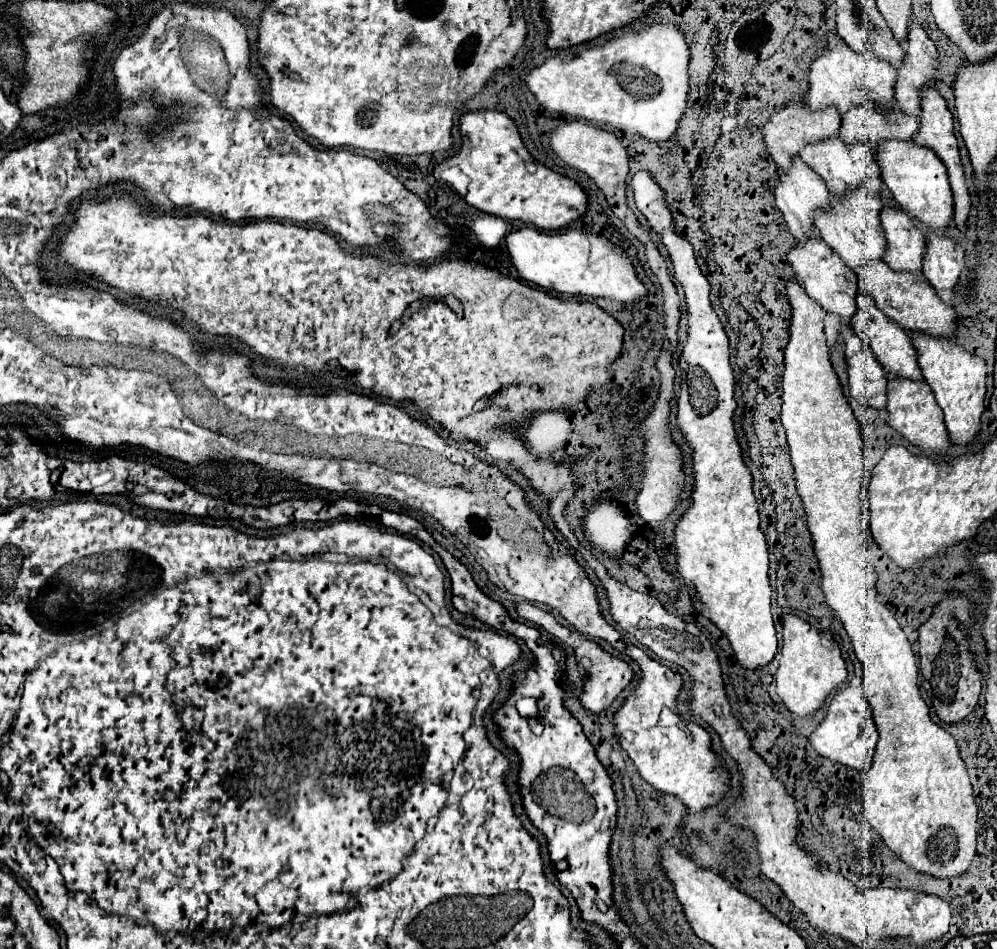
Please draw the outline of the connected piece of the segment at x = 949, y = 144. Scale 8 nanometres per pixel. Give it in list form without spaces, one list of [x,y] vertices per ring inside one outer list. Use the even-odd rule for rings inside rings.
[[[925,88],[921,92],[921,98],[923,98],[923,112],[921,112],[921,118],[919,118],[921,128],[919,128],[917,136],[913,138],[913,142],[919,144],[919,146],[931,148],[943,160],[943,164],[947,166],[949,182],[951,182],[953,196],[955,196],[955,226],[961,234],[965,234],[969,212],[971,212],[971,196],[969,196],[969,190],[967,190],[967,184],[965,184],[965,176],[963,176],[965,170],[963,170],[961,156],[959,156],[959,144],[957,144],[957,138],[955,138],[955,132],[953,132],[953,116],[951,116],[945,100],[939,96],[939,92],[935,88]]]

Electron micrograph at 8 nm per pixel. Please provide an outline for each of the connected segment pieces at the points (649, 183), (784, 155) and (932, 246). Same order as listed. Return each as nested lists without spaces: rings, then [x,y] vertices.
[[[639,170],[633,180],[635,204],[647,216],[653,228],[671,228],[675,232],[675,220],[665,200],[665,190],[657,184],[655,176],[649,170]]]
[[[793,104],[771,118],[771,122],[763,128],[763,136],[773,160],[779,164],[779,168],[787,168],[791,160],[799,158],[799,150],[803,146],[815,144],[815,140],[825,140],[827,136],[837,136],[839,124],[841,124],[841,118],[835,112],[835,108],[827,108],[823,112],[811,112],[805,104]]]
[[[929,234],[923,258],[923,276],[935,290],[953,290],[965,264],[963,248],[947,236]]]

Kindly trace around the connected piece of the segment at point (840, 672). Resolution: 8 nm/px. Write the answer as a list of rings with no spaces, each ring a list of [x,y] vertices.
[[[787,612],[783,616],[783,648],[779,658],[779,670],[775,674],[777,694],[785,706],[797,714],[807,716],[823,706],[825,698],[847,678],[847,666],[841,656],[839,644],[833,636],[823,634],[801,616]]]

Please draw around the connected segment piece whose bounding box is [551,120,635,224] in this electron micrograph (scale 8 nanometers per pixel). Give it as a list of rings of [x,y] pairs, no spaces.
[[[573,120],[559,124],[551,134],[551,148],[559,154],[563,162],[569,166],[585,172],[607,196],[613,212],[627,224],[627,216],[635,216],[633,210],[627,206],[627,176],[629,176],[629,154],[615,138],[615,134],[595,128],[589,122]]]

